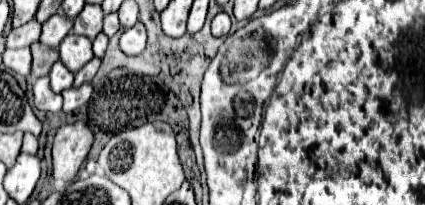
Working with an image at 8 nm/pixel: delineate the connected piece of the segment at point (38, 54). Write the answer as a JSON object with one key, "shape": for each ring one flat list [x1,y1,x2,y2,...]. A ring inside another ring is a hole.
{"shape":[[38,42,32,46,32,78,40,78,40,76,48,76,52,64,58,60,58,52,56,50,46,50,44,46,40,46]]}

